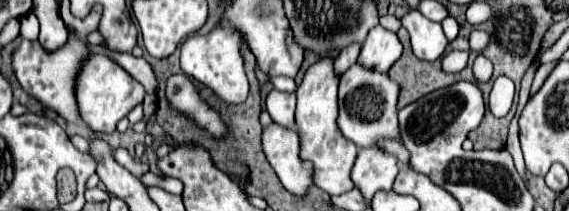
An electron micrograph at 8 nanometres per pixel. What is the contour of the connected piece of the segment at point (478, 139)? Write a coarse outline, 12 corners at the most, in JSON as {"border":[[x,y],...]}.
{"border":[[486,111],[468,135],[474,149],[502,149],[512,113],[498,119]]}

